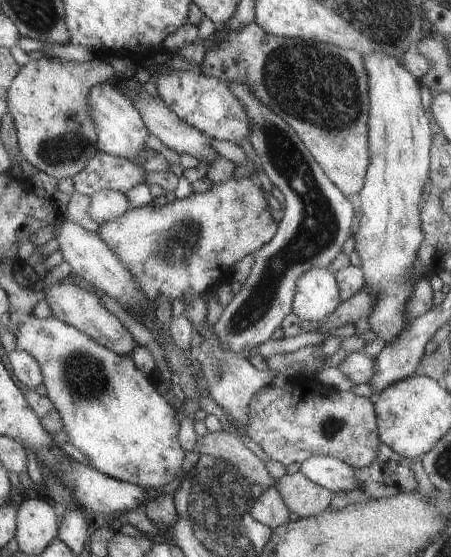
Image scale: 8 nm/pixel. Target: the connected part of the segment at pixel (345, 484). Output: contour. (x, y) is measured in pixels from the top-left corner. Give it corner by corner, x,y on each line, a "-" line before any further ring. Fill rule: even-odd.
310,456
300,463
299,470
308,480
331,490
333,494
358,488
354,467
332,456

